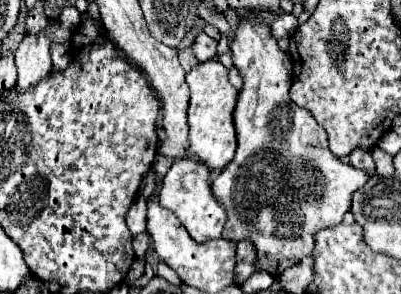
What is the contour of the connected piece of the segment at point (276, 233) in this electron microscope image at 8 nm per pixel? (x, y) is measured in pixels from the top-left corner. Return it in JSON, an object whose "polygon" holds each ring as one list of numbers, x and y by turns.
{"polygon":[[242,16,230,50,232,62,242,76,242,88,238,90,236,108,232,112,238,148,234,160,214,176,212,194,228,212,222,238,232,242,250,240,256,246,256,270,266,270,268,274,278,276,312,252,318,230,342,222,344,214,350,210,352,194,364,186,368,174,334,158,328,148,324,128,316,124,308,110,290,102,288,90,292,86,292,58,278,48,268,22,254,16]]}

